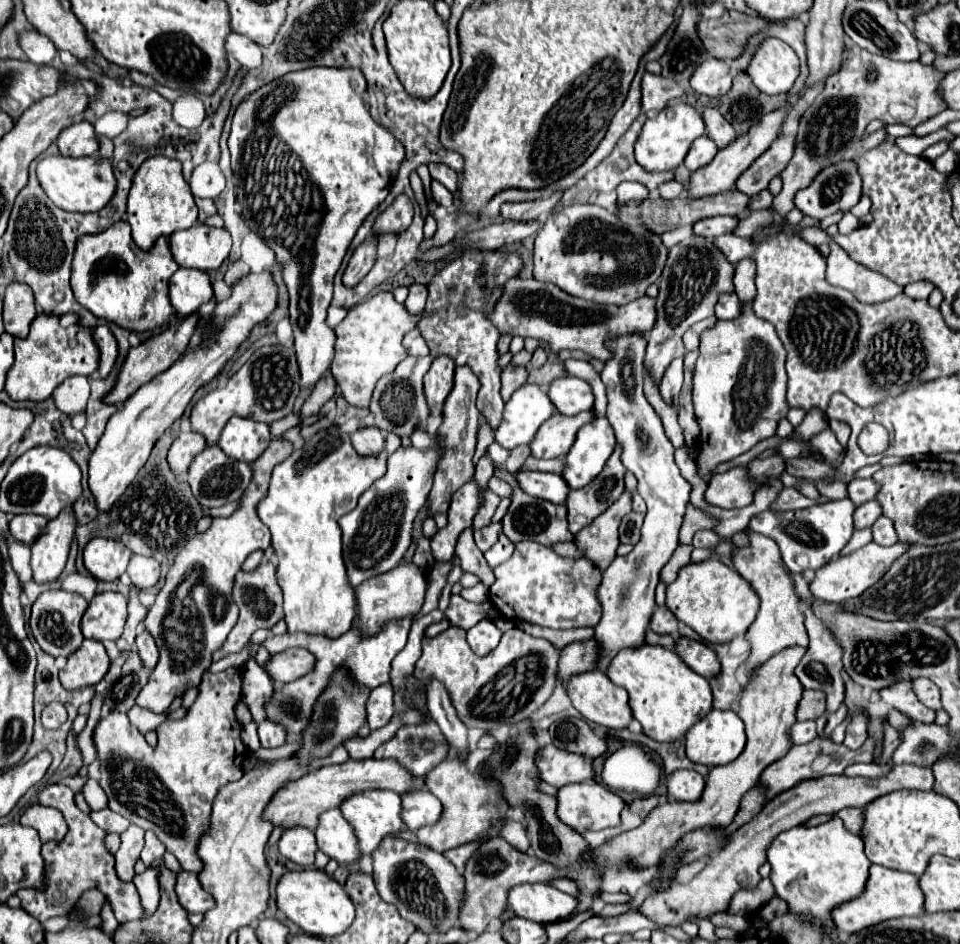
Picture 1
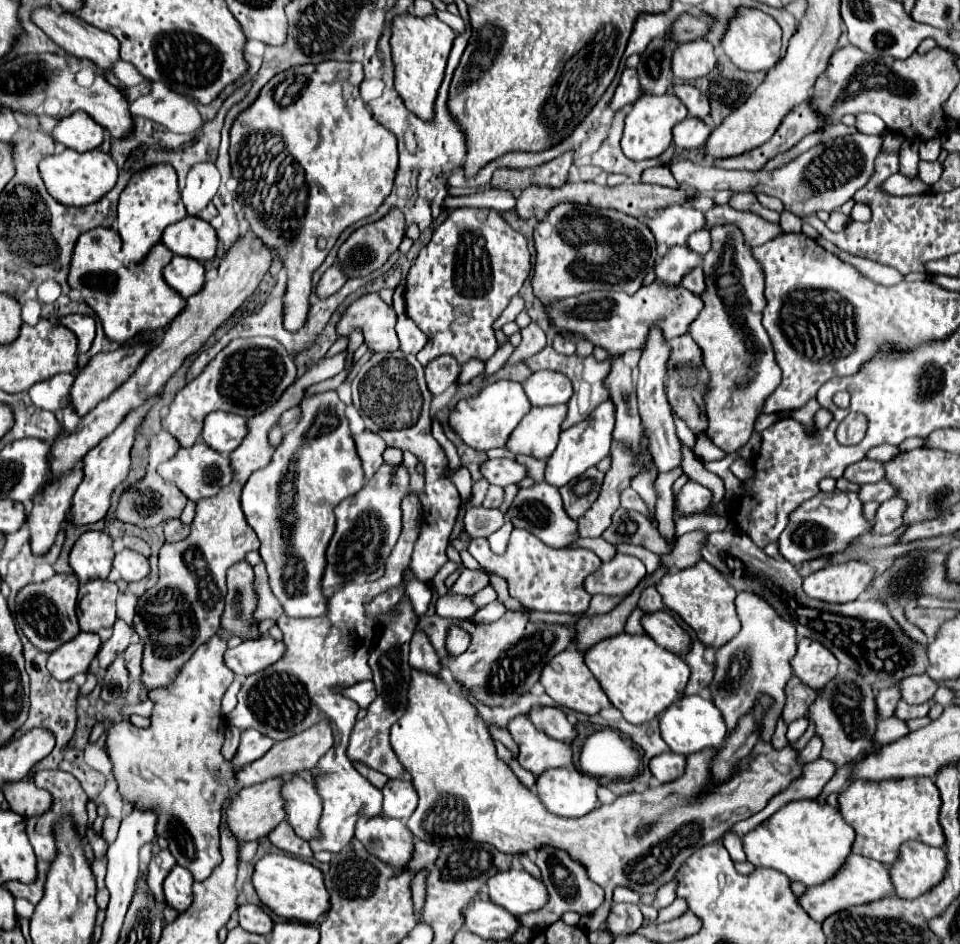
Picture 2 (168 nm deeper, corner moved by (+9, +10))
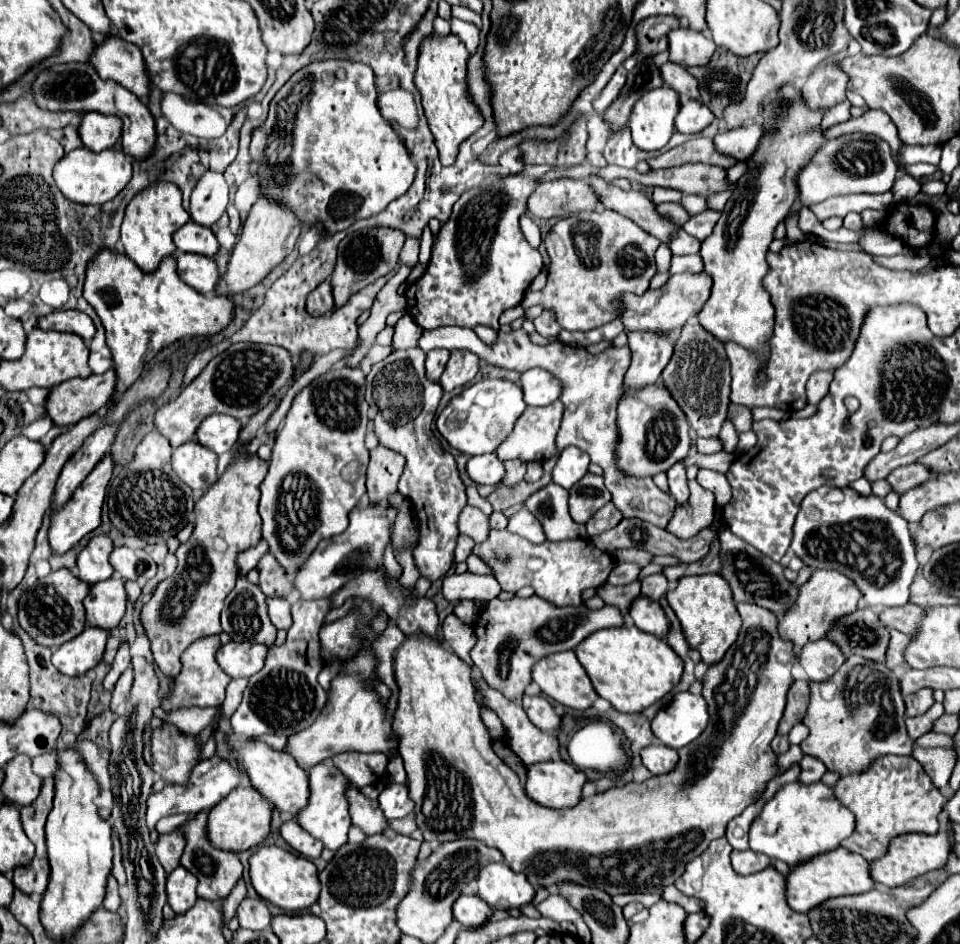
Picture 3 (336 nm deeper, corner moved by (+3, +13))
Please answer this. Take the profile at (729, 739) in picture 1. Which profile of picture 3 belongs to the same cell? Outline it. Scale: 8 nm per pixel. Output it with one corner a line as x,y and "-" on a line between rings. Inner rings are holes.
679,692
663,710
657,710
651,720
651,730
661,744
679,750
705,730
707,720
705,698
691,692

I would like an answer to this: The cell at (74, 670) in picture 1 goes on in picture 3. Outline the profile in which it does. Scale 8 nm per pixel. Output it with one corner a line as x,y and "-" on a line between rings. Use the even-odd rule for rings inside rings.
85,628
77,640
69,640
69,644
63,644
53,652
53,666
67,676
83,676
101,662
107,636
109,634
101,628

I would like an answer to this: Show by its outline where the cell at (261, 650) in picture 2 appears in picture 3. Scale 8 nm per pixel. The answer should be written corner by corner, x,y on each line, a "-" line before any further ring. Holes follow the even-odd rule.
229,642
223,644
215,660
221,666
221,670
231,676
231,678
249,678
257,674
263,668
265,656
267,656
267,646
263,644
251,644
251,642

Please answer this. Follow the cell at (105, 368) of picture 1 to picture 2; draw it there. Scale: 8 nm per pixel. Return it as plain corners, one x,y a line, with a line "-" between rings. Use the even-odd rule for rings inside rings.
67,315
67,317
61,317
61,323
77,335
79,353
87,353
95,339
95,319
89,315

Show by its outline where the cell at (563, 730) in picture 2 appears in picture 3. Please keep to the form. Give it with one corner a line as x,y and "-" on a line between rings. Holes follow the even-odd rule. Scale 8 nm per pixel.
523,696
523,710
527,712
529,720
545,730
545,732
555,732
561,726
561,718
555,714
553,706
543,698
543,696

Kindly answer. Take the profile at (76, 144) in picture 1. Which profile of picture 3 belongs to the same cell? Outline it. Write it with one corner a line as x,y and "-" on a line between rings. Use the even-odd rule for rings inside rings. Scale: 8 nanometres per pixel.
87,112
83,114
79,136
87,148
91,148
93,152
101,152
105,148
113,148
121,140
121,128
123,124
117,116

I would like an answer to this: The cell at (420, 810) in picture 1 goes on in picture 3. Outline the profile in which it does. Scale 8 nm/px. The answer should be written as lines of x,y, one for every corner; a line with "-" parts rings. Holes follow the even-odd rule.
389,784
377,798
381,812
387,820
403,818
413,812
413,800
409,798
409,792
403,784

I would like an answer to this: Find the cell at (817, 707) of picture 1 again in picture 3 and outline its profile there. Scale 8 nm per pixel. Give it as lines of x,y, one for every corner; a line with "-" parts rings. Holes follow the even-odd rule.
793,680
789,694
787,694
787,706
783,712
783,718
779,722
777,734
789,734
789,730
801,722
801,718
807,712
807,704
809,704
809,682
807,680

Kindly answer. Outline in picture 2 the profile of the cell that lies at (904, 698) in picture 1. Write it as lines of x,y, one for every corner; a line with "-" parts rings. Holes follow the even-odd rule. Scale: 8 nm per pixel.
903,699
899,701
897,709
895,709
895,715
901,719
901,721
907,721
907,719
915,719
915,717
925,717
929,711
929,703
923,703
923,705
909,705
905,703

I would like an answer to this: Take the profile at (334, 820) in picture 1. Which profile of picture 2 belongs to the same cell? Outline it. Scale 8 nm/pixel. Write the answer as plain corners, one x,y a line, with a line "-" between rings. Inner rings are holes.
293,777
283,785
283,799
287,805
287,821
295,833
305,841
319,837
319,815
323,811
323,801
319,799
315,785

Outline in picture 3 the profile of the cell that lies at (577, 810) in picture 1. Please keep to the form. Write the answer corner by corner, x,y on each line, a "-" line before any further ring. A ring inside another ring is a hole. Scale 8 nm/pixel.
551,760
531,764
523,784
525,794
547,808
571,808
581,800
581,786
587,782
585,774
573,764

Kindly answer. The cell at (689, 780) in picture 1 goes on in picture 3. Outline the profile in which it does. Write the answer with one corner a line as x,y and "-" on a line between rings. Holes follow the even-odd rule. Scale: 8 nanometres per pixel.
655,742
641,750
641,760
643,760
643,766
649,768
651,774
665,774
673,770
679,756
673,748
665,748
663,744

